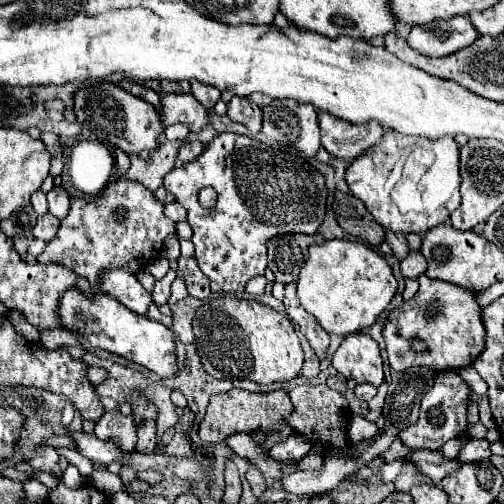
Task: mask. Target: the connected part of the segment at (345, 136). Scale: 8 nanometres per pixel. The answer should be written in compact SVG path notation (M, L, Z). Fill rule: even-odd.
M326 112L318 114L320 130L322 130L322 146L336 158L342 158L346 162L352 162L366 150L374 148L382 136L384 130L380 124L346 124L344 120L338 120L336 116L330 116Z

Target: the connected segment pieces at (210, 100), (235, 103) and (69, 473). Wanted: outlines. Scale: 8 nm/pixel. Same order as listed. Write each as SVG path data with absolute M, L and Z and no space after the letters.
M192 80L190 84L192 84L192 94L196 96L196 100L202 102L208 110L212 110L214 104L220 100L218 88L210 88L208 84L202 84L202 82L198 82L198 80Z
M234 96L228 102L228 118L244 124L252 134L258 134L262 128L262 110L254 102L240 96Z
M69 465L66 470L64 470L64 484L66 486L70 486L70 488L80 488L80 486L84 486L84 478L82 478L82 474L78 472L78 468L73 465Z

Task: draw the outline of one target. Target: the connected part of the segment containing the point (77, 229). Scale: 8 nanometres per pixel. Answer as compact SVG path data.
M120 178L106 186L104 194L98 200L88 202L74 198L70 212L60 220L56 236L46 244L46 250L38 256L42 264L62 264L72 270L78 278L86 278L96 290L100 278L108 270L126 270L136 274L164 250L166 238L176 234L172 220L166 220L164 206L156 196L146 190L142 184L134 184L126 178Z

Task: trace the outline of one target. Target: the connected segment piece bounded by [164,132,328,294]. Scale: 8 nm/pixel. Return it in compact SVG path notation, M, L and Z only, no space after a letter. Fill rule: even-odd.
M232 132L218 134L204 148L202 156L194 160L194 164L184 164L182 168L174 168L174 172L168 172L164 188L174 194L176 202L180 202L188 210L188 224L192 226L192 242L196 248L194 258L200 270L210 278L210 288L216 294L244 292L244 286L250 278L264 274L266 242L272 236L280 236L286 232L316 234L326 216L328 190L322 172L318 172L308 160L300 158L298 152L272 148L258 140ZM206 186L212 186L218 192L218 202L212 210L206 210L198 204L198 192Z

